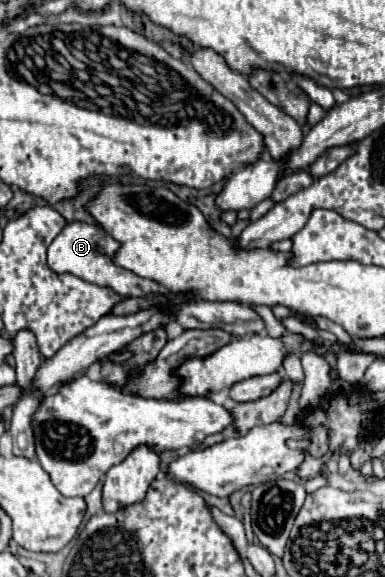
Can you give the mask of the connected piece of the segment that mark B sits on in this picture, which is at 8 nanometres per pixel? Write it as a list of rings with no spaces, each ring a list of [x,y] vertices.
[[[68,223],[64,231],[52,241],[48,247],[48,265],[56,273],[72,273],[88,283],[100,285],[100,287],[110,287],[122,297],[148,297],[152,293],[160,291],[160,285],[152,279],[142,279],[136,273],[122,269],[114,263],[114,255],[120,249],[120,243],[110,237],[106,231],[102,231],[98,225],[88,225],[88,223]]]

